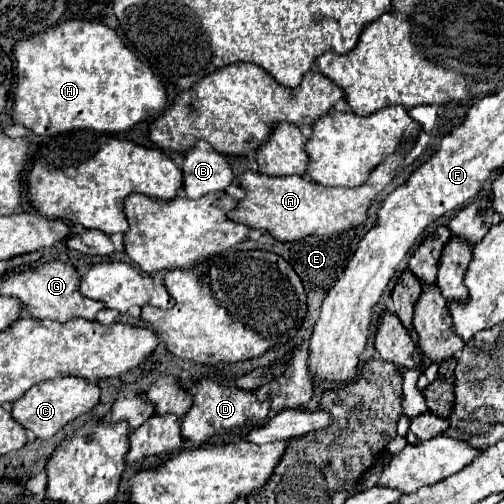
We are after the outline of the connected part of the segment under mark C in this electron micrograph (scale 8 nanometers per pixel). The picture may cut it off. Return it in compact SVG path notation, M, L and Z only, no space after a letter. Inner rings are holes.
M53 378L43 384L35 384L29 388L19 400L13 402L11 416L27 430L31 430L37 438L53 438L67 422L75 420L81 414L87 414L99 402L99 388L83 378Z

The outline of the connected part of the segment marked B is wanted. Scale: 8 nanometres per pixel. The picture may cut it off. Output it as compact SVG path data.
M197 140L183 156L183 192L191 200L207 192L221 192L235 180L227 158L203 140Z

